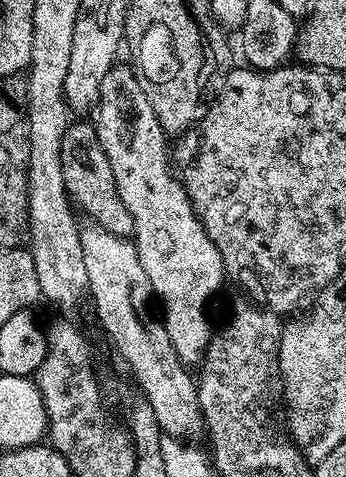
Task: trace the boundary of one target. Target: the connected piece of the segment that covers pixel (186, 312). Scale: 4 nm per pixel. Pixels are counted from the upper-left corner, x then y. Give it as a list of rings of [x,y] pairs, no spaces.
[[[129,64],[126,65],[113,65],[104,75],[104,83],[100,83],[96,106],[98,142],[102,148],[102,156],[108,159],[108,163],[112,163],[116,191],[120,191],[120,199],[124,199],[124,207],[128,207],[128,215],[132,215],[134,220],[132,240],[138,247],[140,267],[144,267],[144,272],[148,275],[153,296],[159,306],[162,304],[161,321],[166,325],[176,355],[185,366],[194,367],[201,362],[212,336],[210,321],[206,318],[206,304],[213,299],[214,292],[222,285],[222,256],[210,236],[203,231],[190,197],[186,194],[186,186],[172,168],[168,145],[166,149],[167,134],[163,133],[152,111],[152,103],[148,103],[148,95],[144,95],[144,87],[140,87],[137,72]]]

